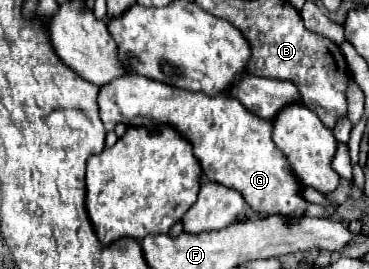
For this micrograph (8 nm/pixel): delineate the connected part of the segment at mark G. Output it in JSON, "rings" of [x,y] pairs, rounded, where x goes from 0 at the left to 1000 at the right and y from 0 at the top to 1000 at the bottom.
{"rings":[[[339,279],[274,323],[268,413],[290,487],[306,487],[317,457],[398,480],[420,465],[458,465],[485,487],[523,539],[523,576],[539,591],[556,658],[577,680],[648,710],[664,755],[707,814],[762,799],[799,822],[832,784],[832,747],[816,725],[816,680],[794,651],[772,576],[734,517],[740,465],[680,413],[664,413],[637,361],[561,361],[550,346],[458,323],[382,279]]]}

